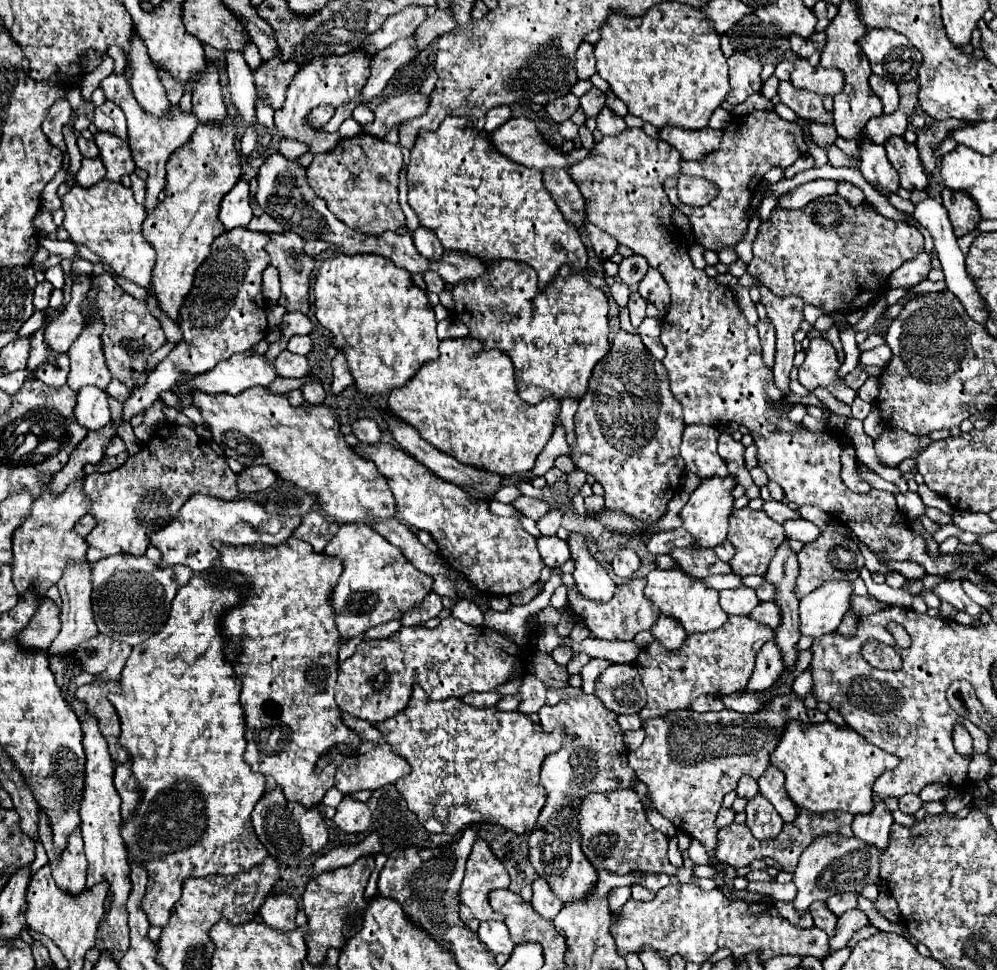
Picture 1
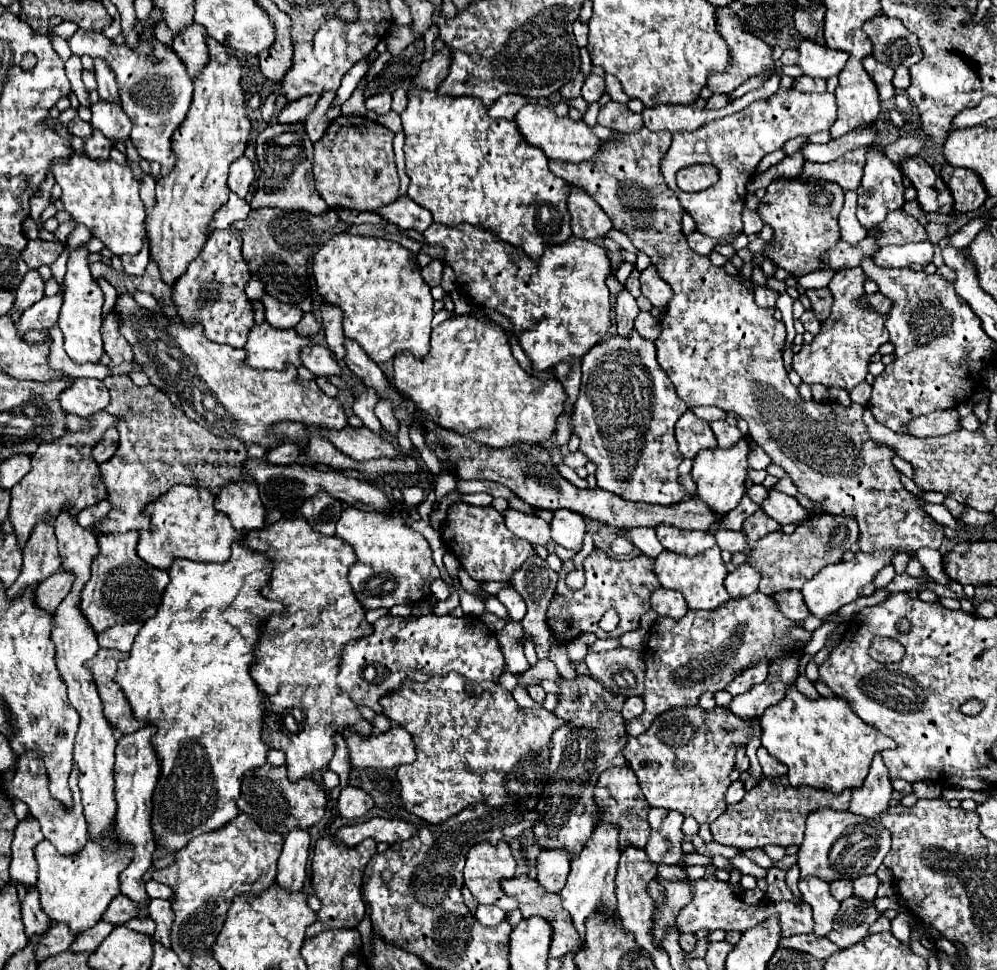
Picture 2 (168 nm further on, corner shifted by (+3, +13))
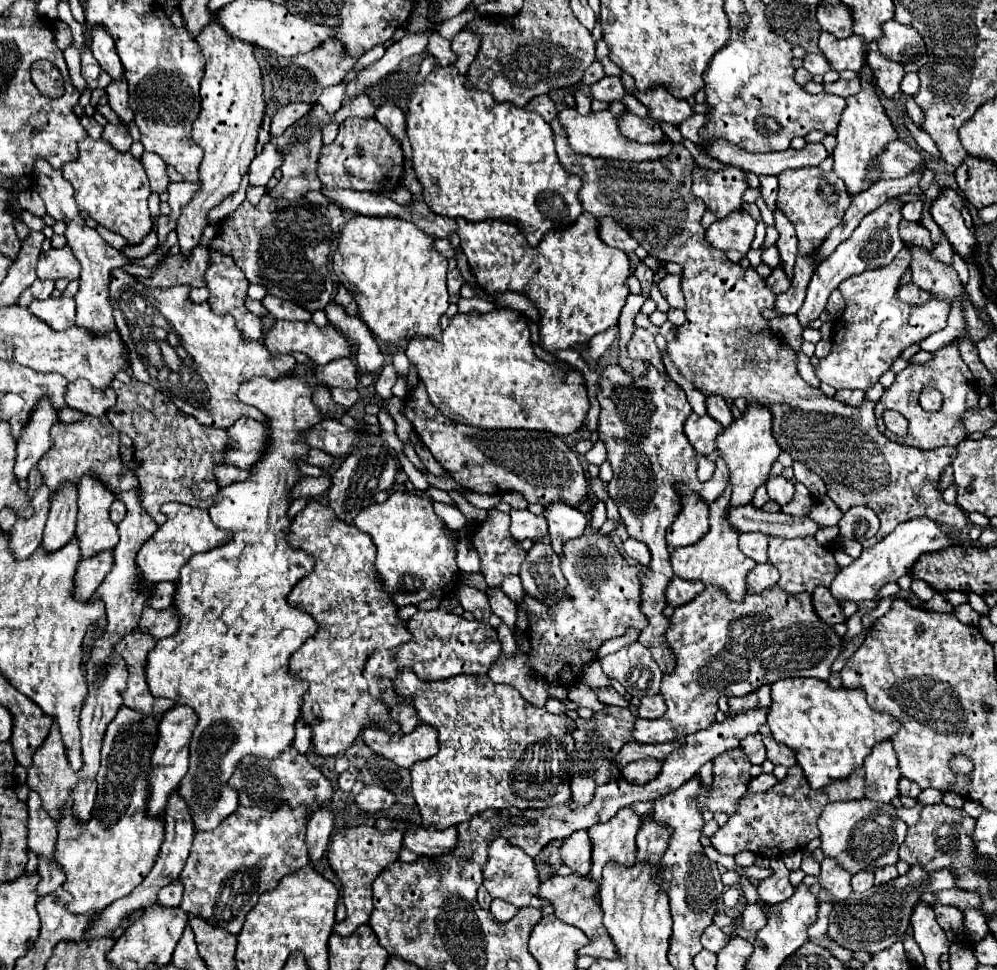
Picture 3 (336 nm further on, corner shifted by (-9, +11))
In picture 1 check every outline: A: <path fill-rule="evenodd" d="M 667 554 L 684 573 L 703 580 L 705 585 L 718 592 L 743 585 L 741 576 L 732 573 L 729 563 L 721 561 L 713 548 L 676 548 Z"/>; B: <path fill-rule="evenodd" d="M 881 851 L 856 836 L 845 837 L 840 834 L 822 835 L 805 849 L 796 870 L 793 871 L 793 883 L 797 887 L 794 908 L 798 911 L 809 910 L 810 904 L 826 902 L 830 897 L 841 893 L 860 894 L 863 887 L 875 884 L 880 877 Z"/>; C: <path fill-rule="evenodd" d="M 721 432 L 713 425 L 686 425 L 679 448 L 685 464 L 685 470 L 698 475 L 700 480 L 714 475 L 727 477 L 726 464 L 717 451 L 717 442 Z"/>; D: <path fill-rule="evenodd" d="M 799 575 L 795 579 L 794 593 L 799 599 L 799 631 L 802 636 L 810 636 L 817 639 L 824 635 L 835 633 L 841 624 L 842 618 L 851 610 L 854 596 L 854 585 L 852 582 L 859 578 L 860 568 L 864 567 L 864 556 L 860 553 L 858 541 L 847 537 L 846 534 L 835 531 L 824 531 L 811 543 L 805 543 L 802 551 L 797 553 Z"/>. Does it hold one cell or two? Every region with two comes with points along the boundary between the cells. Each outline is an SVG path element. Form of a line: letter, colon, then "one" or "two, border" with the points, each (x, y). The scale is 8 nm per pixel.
A: two, border (730, 572), (709, 575), (703, 580)
B: one
C: one
D: two, border (851, 582), (842, 579), (828, 580), (799, 600)

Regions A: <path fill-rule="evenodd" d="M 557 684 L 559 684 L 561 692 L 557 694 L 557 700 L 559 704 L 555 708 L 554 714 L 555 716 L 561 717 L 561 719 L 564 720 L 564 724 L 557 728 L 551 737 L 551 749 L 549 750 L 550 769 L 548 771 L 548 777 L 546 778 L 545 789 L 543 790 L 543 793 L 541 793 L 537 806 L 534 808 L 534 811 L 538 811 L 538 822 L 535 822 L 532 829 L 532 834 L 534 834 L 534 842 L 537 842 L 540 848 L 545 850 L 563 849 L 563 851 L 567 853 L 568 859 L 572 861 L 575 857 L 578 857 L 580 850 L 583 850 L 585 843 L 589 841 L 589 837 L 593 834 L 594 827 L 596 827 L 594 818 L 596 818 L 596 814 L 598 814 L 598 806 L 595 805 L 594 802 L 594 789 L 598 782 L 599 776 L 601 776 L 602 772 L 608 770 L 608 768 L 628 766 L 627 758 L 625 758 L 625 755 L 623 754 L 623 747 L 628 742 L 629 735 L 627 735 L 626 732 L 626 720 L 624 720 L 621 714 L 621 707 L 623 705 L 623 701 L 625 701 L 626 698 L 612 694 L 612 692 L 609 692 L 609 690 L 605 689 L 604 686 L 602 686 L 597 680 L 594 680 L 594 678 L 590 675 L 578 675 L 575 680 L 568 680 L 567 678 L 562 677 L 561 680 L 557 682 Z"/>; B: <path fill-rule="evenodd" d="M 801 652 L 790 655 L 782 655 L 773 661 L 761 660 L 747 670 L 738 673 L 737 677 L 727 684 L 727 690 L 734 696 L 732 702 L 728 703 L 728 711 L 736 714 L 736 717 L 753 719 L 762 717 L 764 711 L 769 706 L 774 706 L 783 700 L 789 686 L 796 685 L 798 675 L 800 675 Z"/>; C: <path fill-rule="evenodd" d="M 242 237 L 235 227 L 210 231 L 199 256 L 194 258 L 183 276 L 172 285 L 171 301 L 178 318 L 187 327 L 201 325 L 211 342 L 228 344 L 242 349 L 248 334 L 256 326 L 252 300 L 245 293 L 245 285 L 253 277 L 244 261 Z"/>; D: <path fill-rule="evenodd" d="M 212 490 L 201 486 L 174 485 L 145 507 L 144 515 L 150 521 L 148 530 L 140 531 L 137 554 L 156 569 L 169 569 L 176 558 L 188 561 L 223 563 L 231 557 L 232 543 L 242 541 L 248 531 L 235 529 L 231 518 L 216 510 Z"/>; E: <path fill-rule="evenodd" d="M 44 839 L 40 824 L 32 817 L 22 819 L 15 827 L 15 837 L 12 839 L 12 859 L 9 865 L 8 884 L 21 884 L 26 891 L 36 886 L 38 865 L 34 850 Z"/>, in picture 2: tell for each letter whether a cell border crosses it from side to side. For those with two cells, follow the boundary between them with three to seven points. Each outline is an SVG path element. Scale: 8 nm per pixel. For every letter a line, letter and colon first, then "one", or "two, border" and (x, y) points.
A: one
B: two, border (770, 661), (766, 677), (746, 692), (739, 693), (734, 697)
C: one
D: one
E: one

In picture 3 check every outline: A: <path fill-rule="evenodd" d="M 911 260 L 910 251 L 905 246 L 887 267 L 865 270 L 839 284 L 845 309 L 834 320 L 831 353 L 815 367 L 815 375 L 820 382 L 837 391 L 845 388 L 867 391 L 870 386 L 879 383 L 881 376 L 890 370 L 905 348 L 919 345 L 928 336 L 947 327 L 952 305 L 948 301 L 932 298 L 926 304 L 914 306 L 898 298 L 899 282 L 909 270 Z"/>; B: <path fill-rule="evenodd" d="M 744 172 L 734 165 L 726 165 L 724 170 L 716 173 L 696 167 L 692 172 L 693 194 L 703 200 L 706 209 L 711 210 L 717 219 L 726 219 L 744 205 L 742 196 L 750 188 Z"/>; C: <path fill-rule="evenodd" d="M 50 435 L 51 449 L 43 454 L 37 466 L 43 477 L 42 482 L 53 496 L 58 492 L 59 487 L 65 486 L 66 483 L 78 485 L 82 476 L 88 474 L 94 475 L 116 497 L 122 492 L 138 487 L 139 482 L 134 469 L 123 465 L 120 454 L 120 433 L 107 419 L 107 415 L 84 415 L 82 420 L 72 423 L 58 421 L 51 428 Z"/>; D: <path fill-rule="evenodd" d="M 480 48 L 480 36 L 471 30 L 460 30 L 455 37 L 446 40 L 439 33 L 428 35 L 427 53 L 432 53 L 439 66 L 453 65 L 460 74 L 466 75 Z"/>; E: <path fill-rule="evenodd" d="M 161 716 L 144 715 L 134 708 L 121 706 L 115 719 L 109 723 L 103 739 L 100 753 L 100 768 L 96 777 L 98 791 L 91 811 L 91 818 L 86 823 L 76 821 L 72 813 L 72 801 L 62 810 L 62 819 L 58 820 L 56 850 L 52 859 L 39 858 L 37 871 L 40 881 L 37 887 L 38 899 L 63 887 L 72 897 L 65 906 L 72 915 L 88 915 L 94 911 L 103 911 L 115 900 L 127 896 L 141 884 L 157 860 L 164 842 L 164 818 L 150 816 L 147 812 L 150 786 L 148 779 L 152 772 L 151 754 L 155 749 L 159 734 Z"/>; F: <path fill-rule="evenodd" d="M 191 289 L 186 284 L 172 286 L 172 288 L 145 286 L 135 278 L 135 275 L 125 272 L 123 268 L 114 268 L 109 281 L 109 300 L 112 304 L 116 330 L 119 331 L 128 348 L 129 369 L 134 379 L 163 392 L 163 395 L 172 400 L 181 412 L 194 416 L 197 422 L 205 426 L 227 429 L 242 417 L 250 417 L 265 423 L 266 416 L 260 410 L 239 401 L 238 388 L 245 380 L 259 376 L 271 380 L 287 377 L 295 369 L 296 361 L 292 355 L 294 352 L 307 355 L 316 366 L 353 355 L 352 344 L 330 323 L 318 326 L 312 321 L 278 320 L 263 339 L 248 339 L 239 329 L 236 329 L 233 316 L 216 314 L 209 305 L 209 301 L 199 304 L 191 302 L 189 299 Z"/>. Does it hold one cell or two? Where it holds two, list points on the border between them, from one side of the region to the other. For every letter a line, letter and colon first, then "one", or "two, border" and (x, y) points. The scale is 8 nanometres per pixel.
A: one
B: one
C: one
D: two, border (450, 41), (450, 48), (456, 56), (456, 59), (451, 64)
E: two, border (54, 858), (63, 873), (64, 880), (62, 886)
F: two, border (263, 339), (264, 345), (272, 354), (291, 354)

